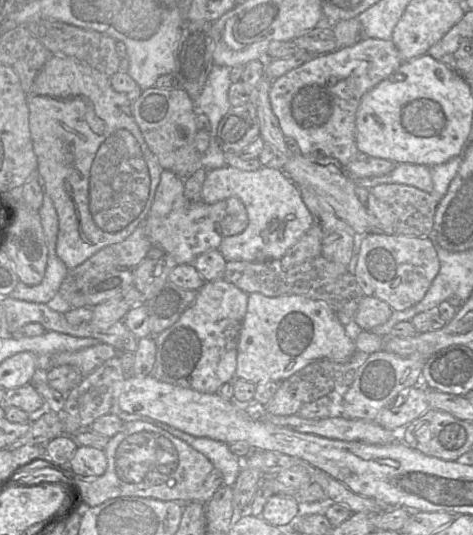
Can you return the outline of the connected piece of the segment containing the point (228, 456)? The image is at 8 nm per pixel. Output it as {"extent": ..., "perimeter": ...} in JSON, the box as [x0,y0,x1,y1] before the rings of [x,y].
{"extent":[110,406,246,487],"perimeter":[[[116,406],[112,407],[110,412],[117,415],[124,423],[144,421],[160,427],[173,436],[185,441],[195,450],[205,455],[213,464],[214,469],[221,472],[224,485],[233,487],[240,470],[243,468],[242,459],[245,459],[246,457],[239,457],[233,454],[229,449],[229,445],[225,442],[207,437],[195,437],[148,416],[127,413]]]}

